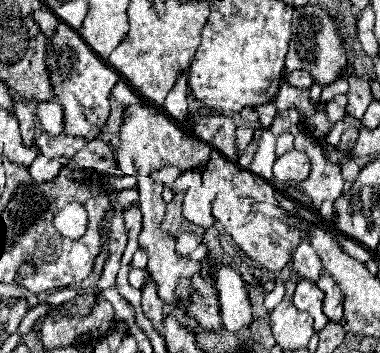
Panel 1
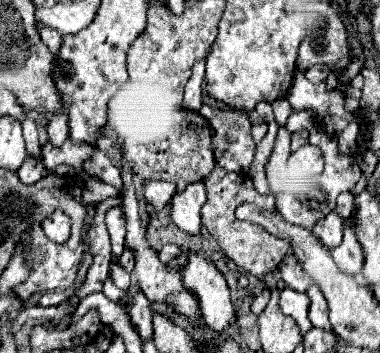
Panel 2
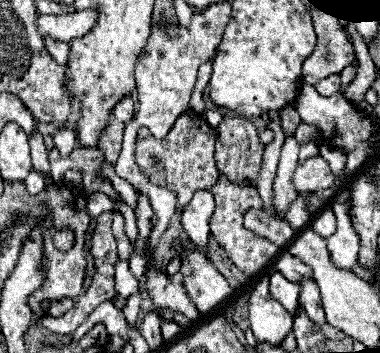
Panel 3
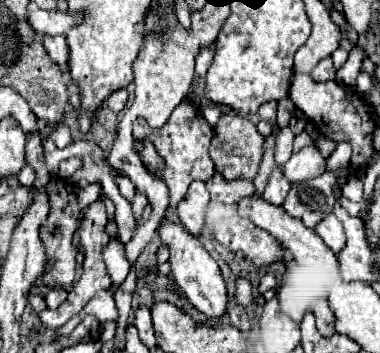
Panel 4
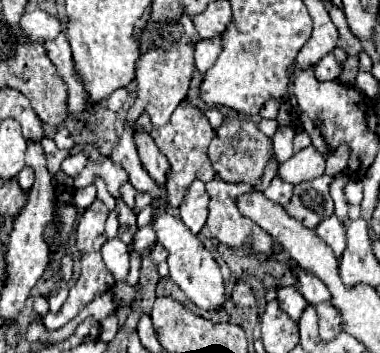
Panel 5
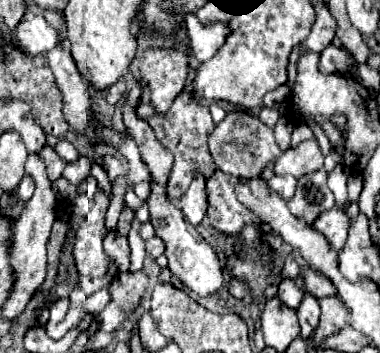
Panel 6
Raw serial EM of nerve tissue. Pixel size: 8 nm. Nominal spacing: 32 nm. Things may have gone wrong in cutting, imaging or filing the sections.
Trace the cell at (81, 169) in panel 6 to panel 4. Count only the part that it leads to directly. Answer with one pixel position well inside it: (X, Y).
(70, 166)

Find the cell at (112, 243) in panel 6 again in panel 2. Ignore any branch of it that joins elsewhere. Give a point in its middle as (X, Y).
(122, 279)

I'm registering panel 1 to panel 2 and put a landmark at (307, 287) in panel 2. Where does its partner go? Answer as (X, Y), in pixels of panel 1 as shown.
(322, 280)

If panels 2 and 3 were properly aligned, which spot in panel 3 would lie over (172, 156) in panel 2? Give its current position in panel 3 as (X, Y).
(177, 164)

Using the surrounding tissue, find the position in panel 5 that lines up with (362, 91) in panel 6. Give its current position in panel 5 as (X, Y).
(362, 99)

